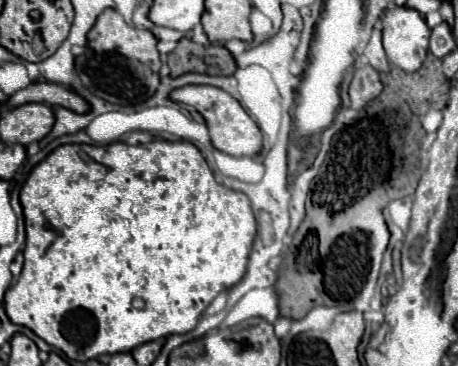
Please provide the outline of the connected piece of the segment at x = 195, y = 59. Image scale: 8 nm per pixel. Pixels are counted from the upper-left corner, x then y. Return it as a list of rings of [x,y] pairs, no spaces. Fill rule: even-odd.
[[[182,38],[176,50],[168,54],[168,66],[172,70],[172,78],[188,72],[216,76],[230,76],[236,72],[234,56],[224,46],[200,46],[188,38]]]

